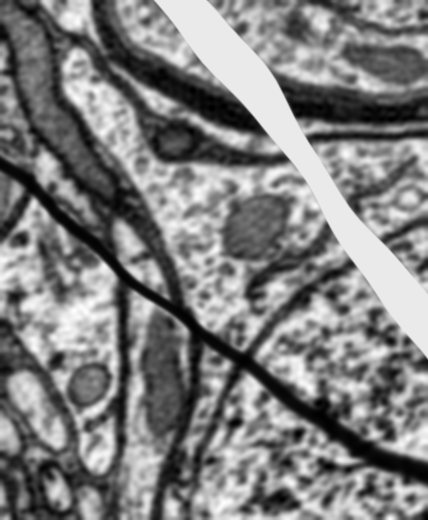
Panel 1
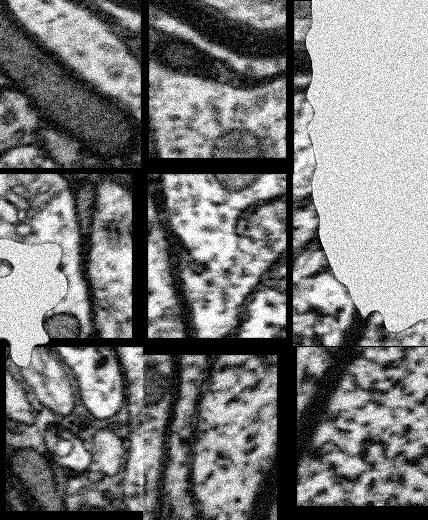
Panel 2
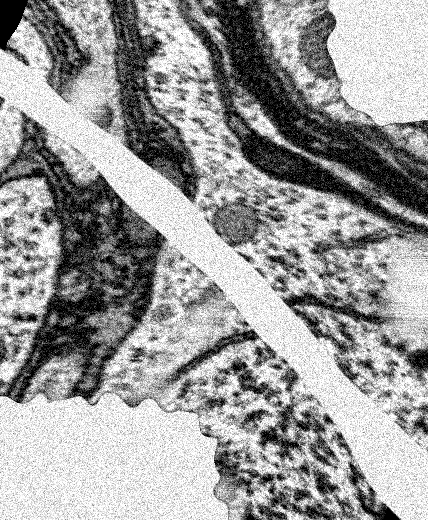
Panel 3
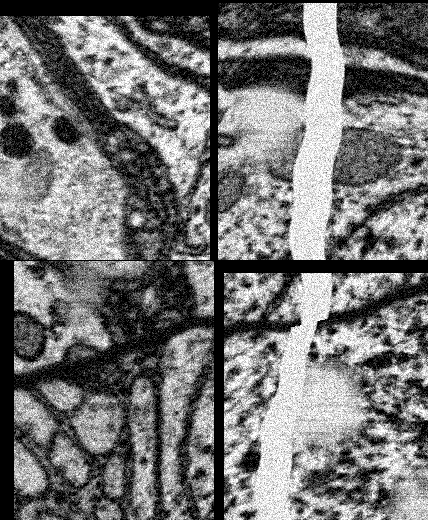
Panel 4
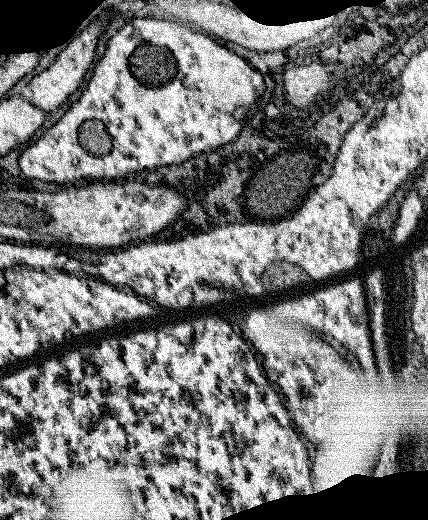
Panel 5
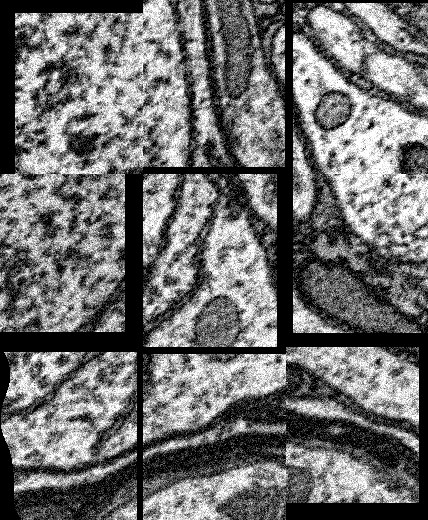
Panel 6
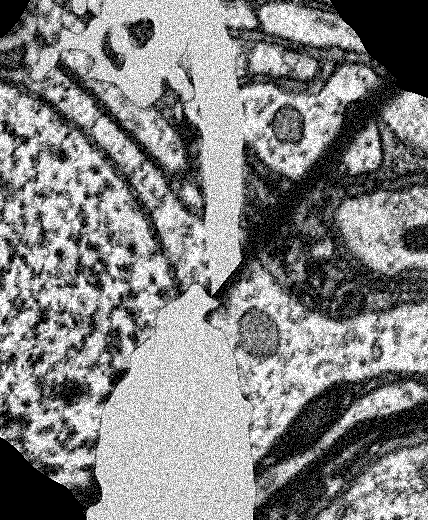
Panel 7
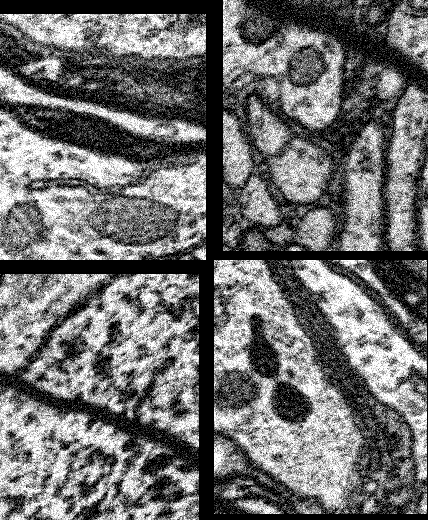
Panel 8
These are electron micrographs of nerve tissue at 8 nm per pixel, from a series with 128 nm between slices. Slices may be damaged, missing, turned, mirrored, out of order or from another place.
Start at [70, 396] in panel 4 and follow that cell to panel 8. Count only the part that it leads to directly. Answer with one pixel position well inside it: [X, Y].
[271, 137]

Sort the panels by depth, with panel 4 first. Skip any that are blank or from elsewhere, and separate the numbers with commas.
4, 8, 7, 3, 5, 6, 2, 1

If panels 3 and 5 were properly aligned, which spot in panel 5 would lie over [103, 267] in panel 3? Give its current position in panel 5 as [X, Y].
[215, 187]

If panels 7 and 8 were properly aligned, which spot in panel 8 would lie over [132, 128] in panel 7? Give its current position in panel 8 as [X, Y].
[376, 165]

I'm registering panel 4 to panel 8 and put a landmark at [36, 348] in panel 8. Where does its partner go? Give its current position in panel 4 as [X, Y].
[268, 296]

